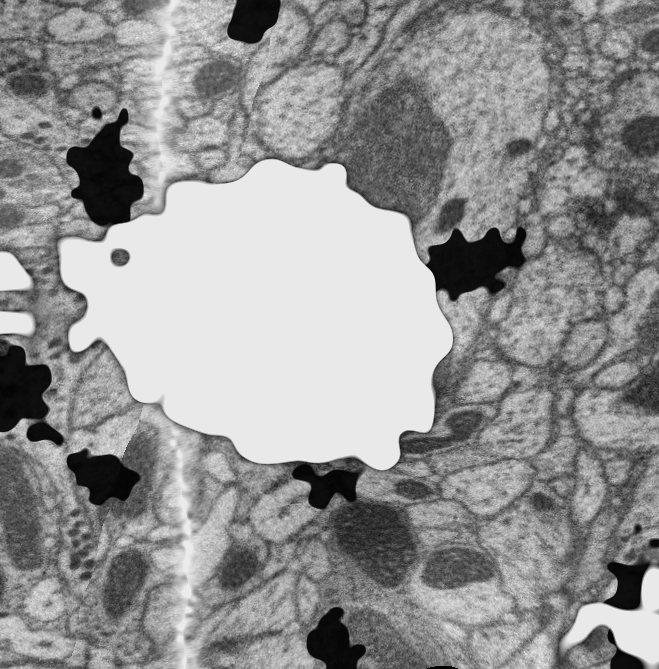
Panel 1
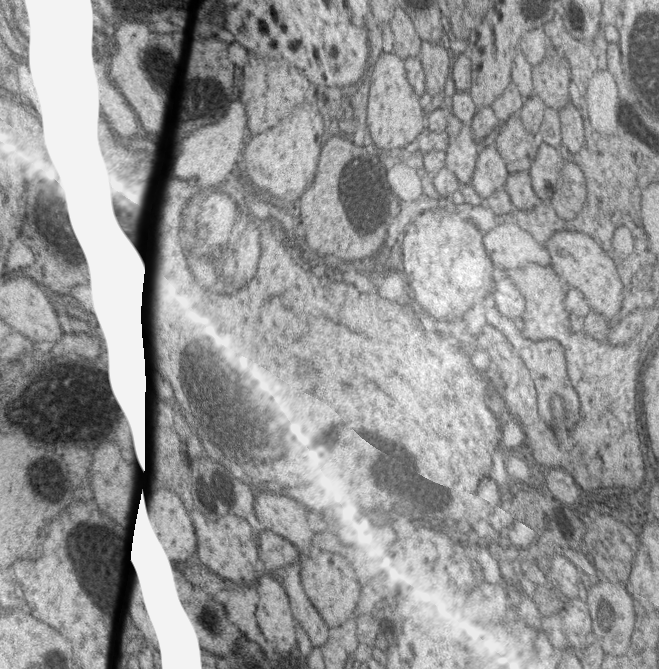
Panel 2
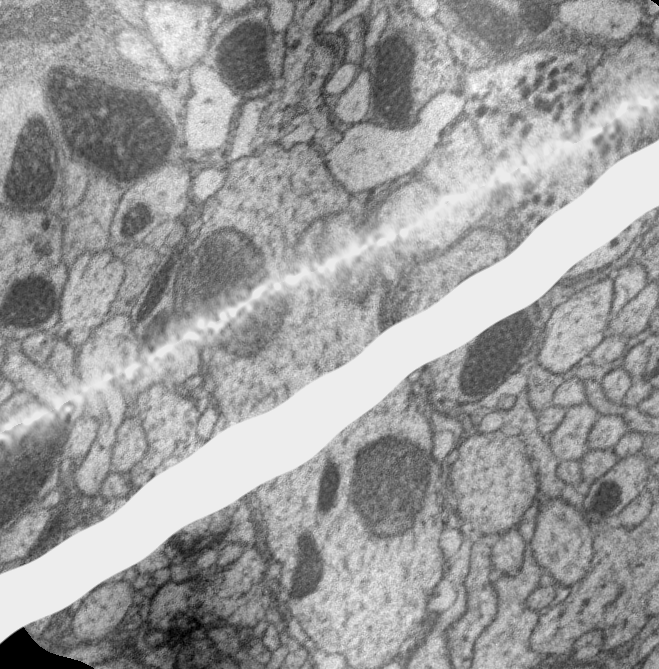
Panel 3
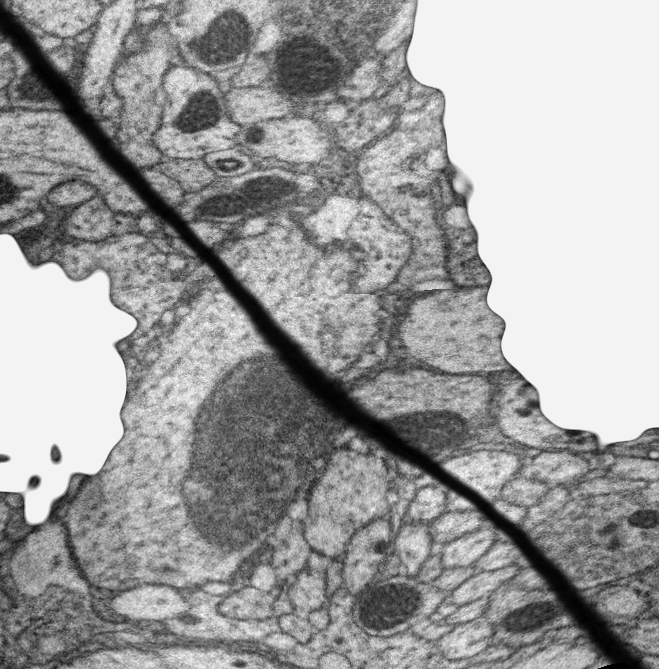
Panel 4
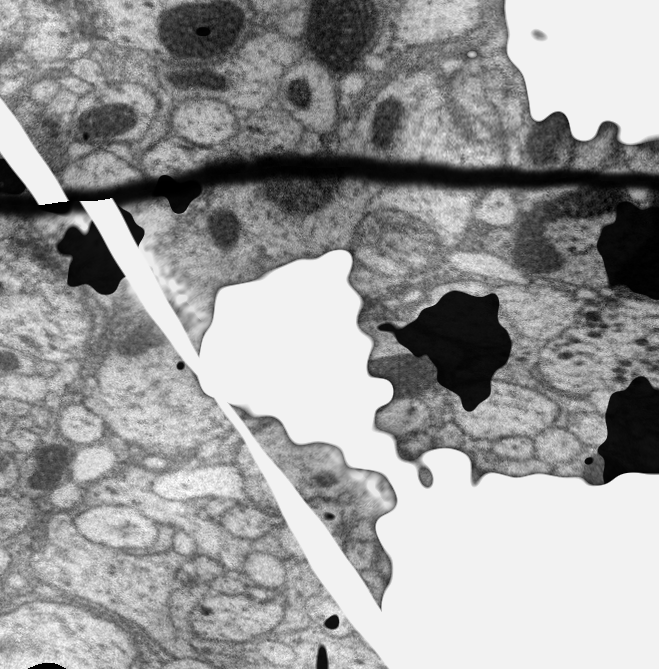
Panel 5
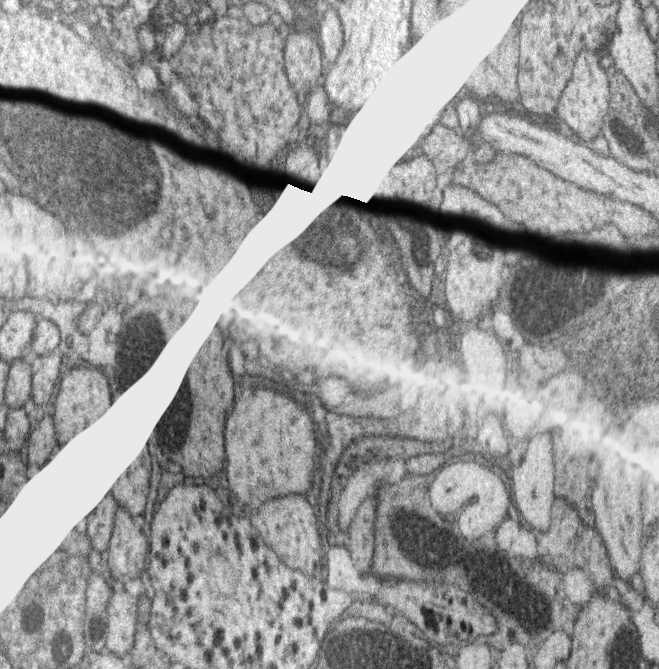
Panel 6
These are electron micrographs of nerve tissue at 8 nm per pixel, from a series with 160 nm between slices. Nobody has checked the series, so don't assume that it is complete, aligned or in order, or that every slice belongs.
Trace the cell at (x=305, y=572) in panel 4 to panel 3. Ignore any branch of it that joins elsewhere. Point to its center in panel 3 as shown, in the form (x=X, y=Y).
(x=506, y=555)

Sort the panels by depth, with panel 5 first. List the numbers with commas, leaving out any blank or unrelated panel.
5, 2, 3, 1, 6, 4

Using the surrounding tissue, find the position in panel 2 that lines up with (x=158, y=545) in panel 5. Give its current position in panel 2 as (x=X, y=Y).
(x=559, y=377)

